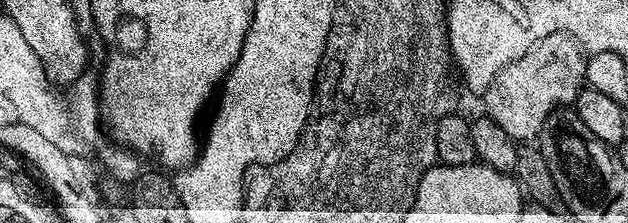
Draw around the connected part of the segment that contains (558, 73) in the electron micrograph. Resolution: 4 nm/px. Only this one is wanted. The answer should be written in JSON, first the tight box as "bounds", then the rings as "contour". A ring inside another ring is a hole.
{"bounds":[482,33,587,140],"contour":[[[554,33],[550,37],[542,37],[542,41],[518,57],[518,61],[503,67],[488,90],[483,92],[482,99],[488,106],[487,118],[502,125],[514,140],[535,140],[546,117],[550,117],[554,110],[575,104],[581,91],[585,90],[587,63],[584,48],[573,36]]]}

